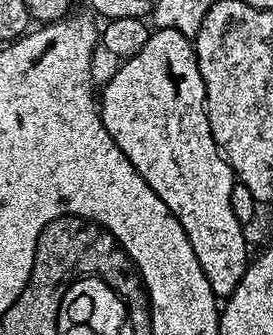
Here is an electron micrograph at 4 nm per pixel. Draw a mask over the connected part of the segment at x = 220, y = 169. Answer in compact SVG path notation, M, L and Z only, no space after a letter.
M154 28L140 54L121 61L117 67L106 89L100 92L104 126L108 134L112 134L116 146L124 150L128 162L136 166L140 178L156 190L160 202L164 202L180 226L184 226L184 234L188 234L188 242L192 242L192 250L196 250L196 262L200 262L200 270L204 270L204 278L208 278L208 286L212 286L215 296L230 296L246 273L246 236L242 233L245 232L244 225L232 210L236 177L210 129L204 78L200 78L200 66L191 37L180 34L180 30Z

